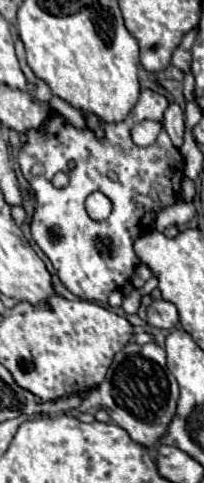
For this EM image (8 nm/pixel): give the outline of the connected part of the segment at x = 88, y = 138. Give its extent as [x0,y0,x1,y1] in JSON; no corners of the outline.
[17,89,185,303]

